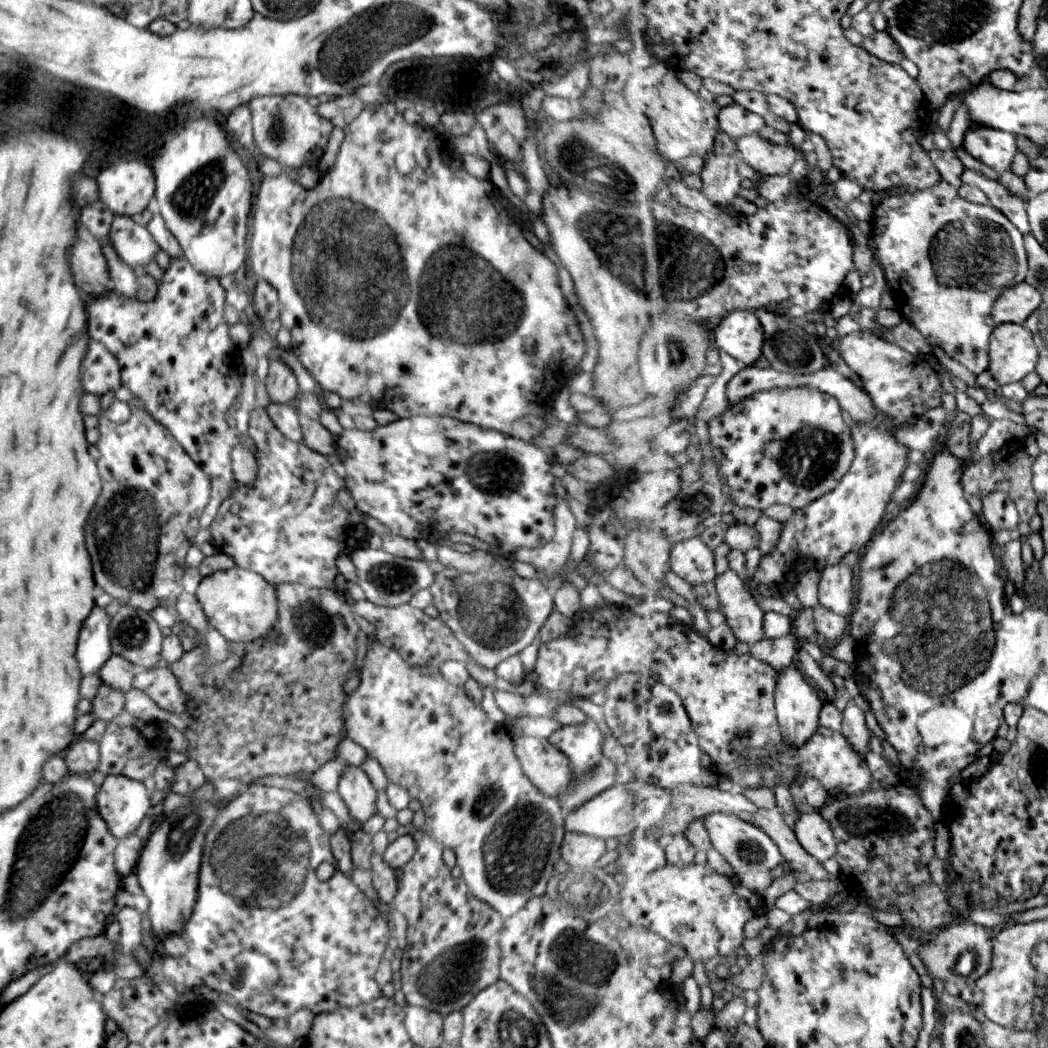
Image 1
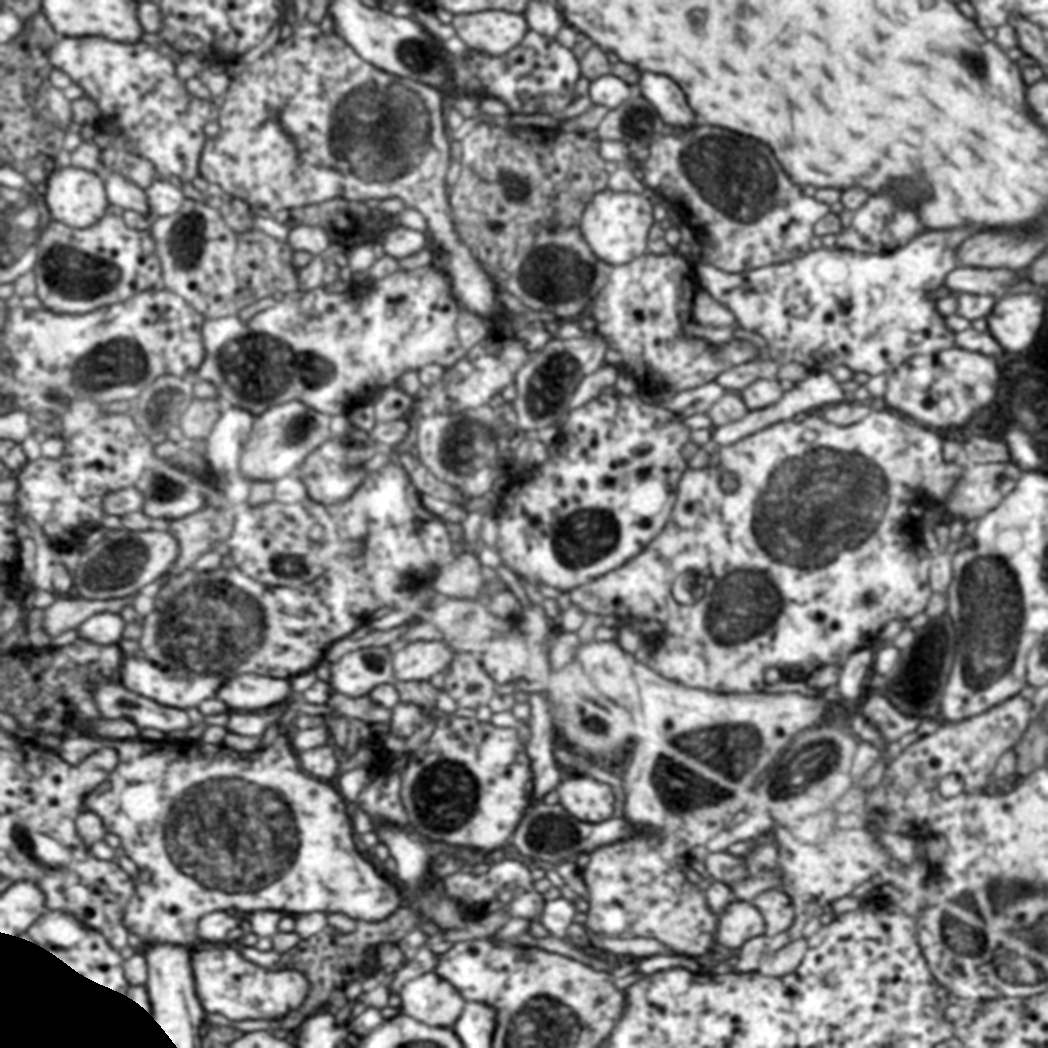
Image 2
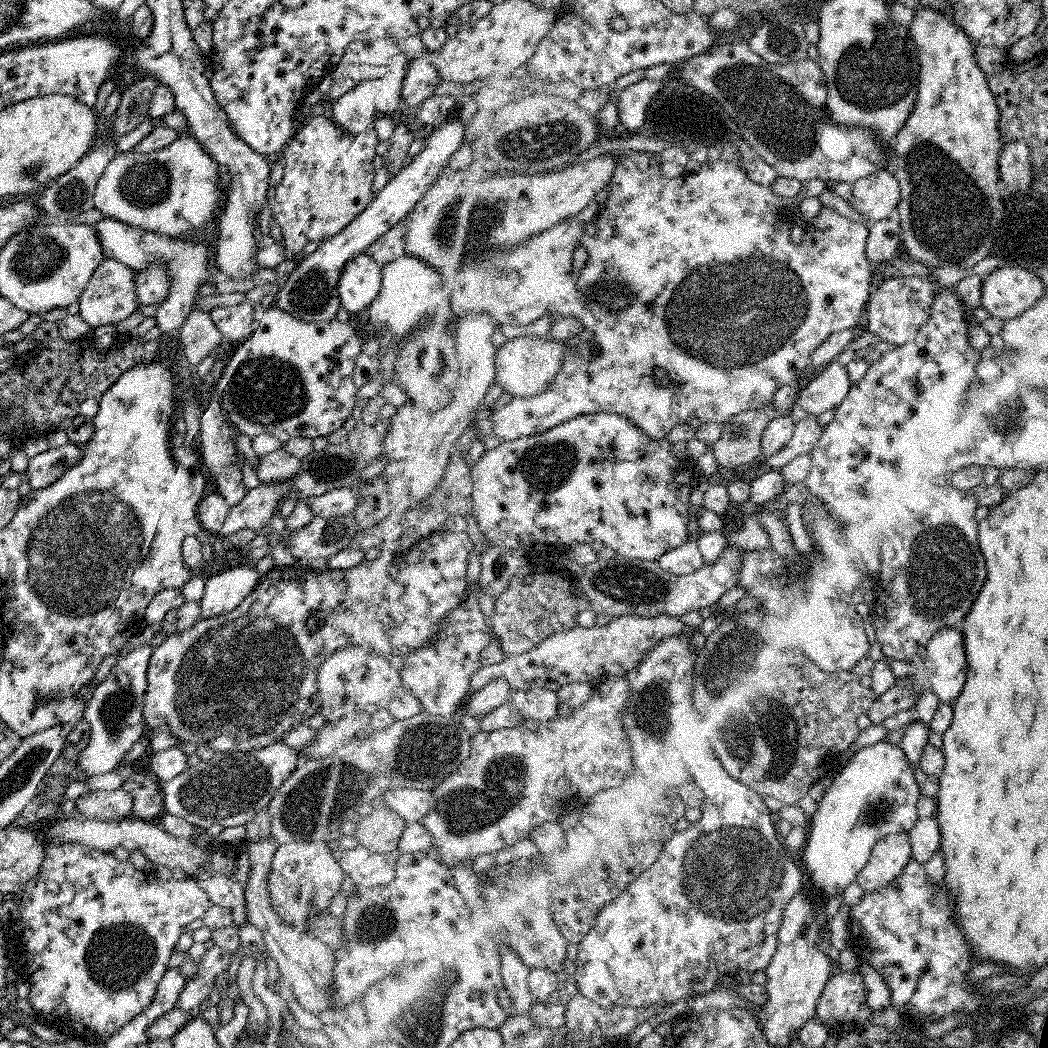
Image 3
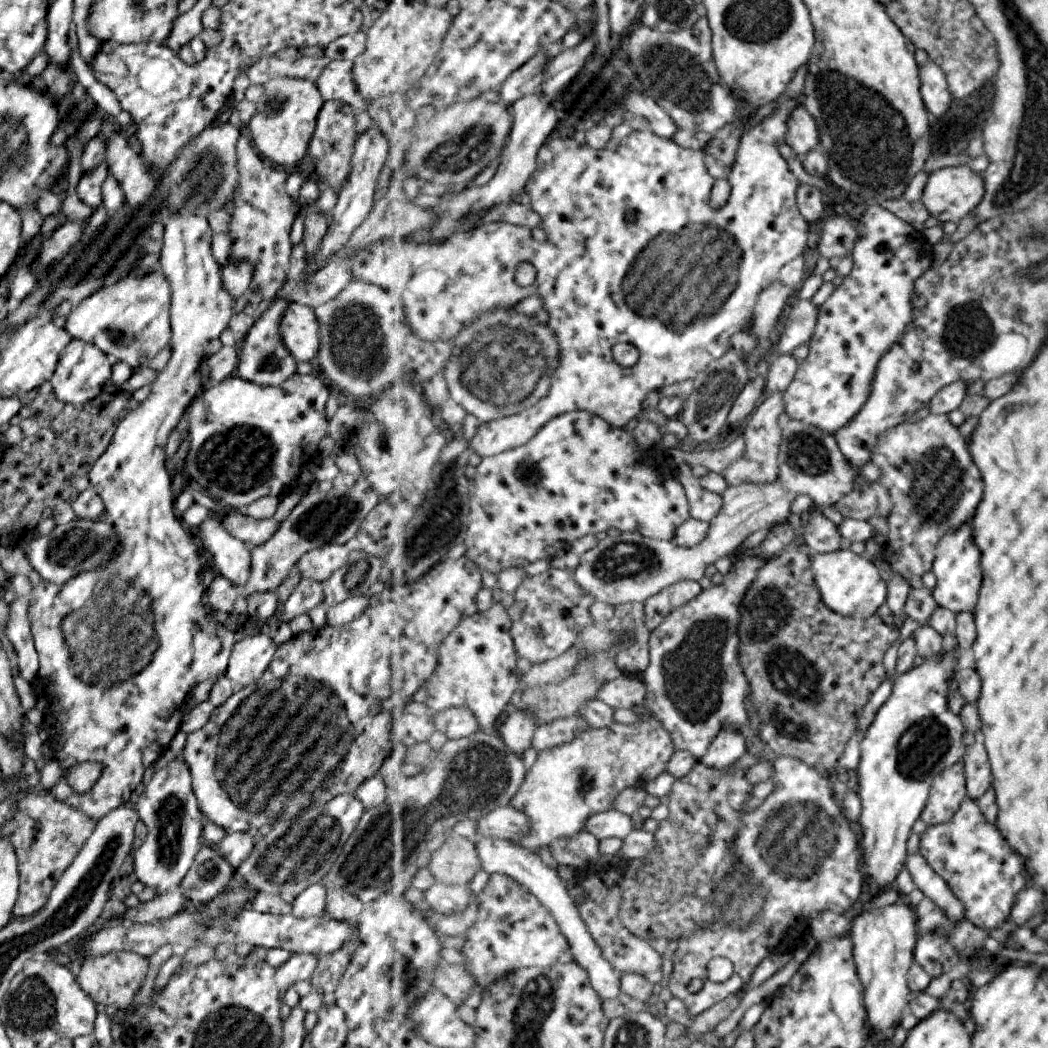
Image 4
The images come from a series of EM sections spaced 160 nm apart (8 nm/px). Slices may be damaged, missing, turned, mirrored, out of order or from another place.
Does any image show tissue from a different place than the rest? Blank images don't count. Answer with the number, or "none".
none

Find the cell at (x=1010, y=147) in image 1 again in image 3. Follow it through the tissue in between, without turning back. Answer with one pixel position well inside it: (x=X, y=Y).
(x=170, y=54)

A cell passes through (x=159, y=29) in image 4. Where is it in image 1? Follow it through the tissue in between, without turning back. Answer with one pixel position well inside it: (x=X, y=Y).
(x=958, y=30)

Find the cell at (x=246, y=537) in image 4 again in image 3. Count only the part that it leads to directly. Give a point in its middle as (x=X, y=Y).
(x=277, y=467)

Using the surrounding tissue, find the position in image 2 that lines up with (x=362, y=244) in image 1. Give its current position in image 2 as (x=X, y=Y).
(x=829, y=526)

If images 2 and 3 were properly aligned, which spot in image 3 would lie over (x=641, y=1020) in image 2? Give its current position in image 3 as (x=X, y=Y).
(x=223, y=123)

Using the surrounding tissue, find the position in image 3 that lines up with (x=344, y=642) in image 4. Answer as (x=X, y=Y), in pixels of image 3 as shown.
(x=321, y=591)

